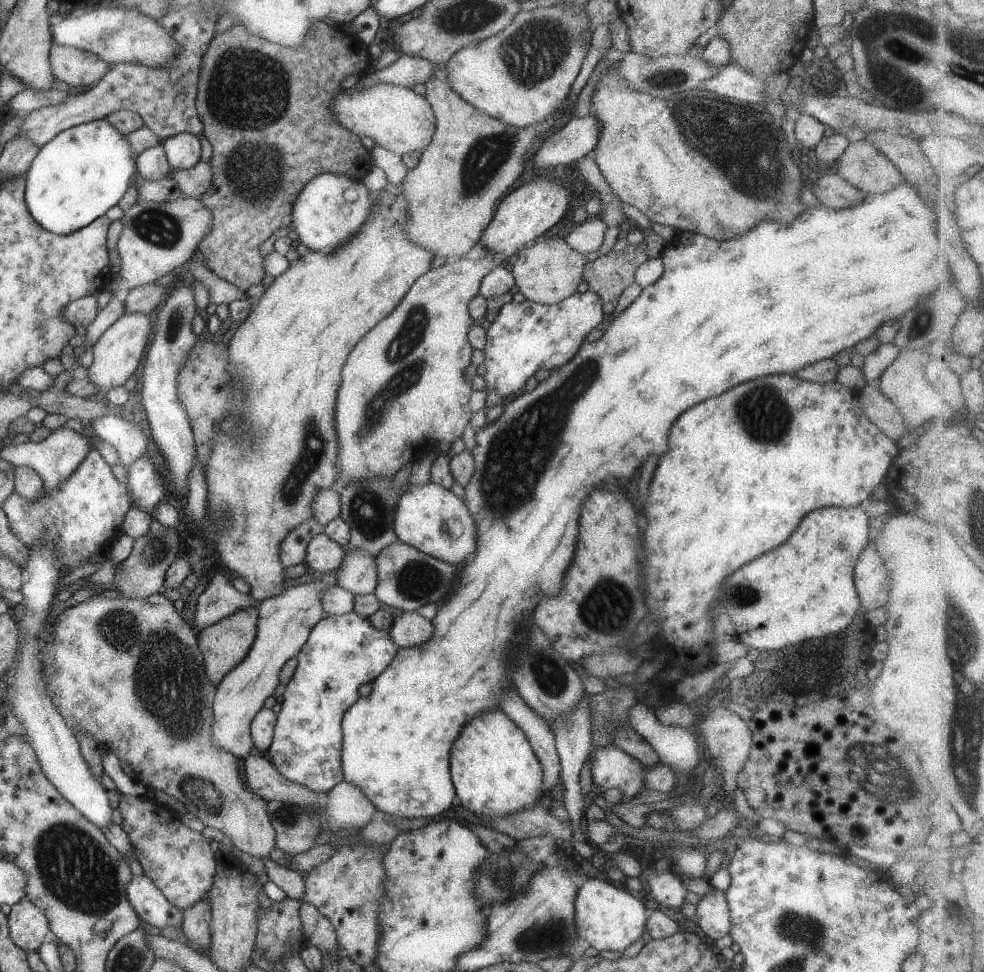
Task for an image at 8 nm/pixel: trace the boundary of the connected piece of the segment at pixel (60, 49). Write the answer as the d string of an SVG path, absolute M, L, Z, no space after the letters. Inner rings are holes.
M56 43L52 44L49 57L52 74L73 91L92 87L112 67L88 50Z

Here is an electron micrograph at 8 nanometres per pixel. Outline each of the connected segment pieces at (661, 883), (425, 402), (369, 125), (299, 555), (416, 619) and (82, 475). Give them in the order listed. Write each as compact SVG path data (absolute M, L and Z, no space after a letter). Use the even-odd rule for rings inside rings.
M654 867L648 868L642 877L645 887L650 890L650 896L666 908L680 907L685 902L686 886L682 884L680 875L671 872L657 871Z
M484 248L476 260L463 256L454 264L430 269L412 284L400 304L356 344L342 370L342 386L336 396L336 436L340 444L338 478L333 485L336 490L370 476L395 475L422 453L437 451L440 443L449 445L462 436L473 413L469 405L473 390L466 373L474 352L468 340L473 320L469 302L479 294L484 276L499 263L501 258Z
M382 82L372 88L350 92L342 90L332 100L332 112L336 120L358 136L372 138L378 146L402 156L411 152L423 152L435 134L437 118L425 96L416 94L414 89Z
M310 518L306 522L302 522L300 526L296 526L292 532L288 532L288 536L284 536L284 540L280 544L280 562L284 568L304 562L308 543L322 531L322 524L314 518Z
M400 611L395 614L388 634L397 647L414 648L432 638L432 624L416 611Z
M92 447L60 488L44 491L38 500L26 500L14 491L1 507L8 518L10 530L24 546L30 548L38 540L52 542L58 548L58 566L74 570L90 562L93 555L107 553L122 532L122 522L132 504L127 487L114 477L112 467L108 466L98 449Z

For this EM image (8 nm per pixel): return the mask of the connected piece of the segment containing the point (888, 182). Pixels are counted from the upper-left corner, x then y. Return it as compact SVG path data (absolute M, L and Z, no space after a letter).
M866 140L849 143L837 164L846 182L870 194L890 192L904 180L888 157Z

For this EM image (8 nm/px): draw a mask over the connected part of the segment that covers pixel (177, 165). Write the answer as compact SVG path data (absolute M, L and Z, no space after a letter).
M180 133L163 141L164 152L172 171L188 170L200 161L200 138L193 134Z

